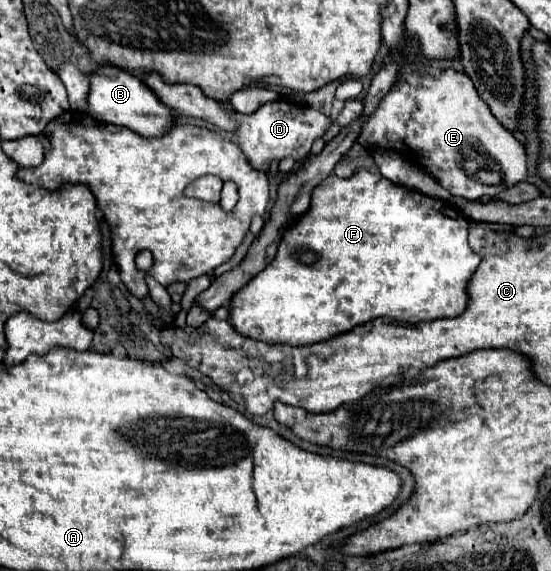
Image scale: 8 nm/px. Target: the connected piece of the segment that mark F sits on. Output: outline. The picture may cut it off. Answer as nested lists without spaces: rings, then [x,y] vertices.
[[[359,170],[351,178],[329,174],[313,190],[311,208],[285,230],[273,262],[235,294],[229,306],[231,324],[243,336],[269,344],[309,346],[381,316],[417,324],[463,314],[469,304],[469,278],[481,262],[467,242],[469,226],[469,220],[447,202],[393,184],[379,172]]]

